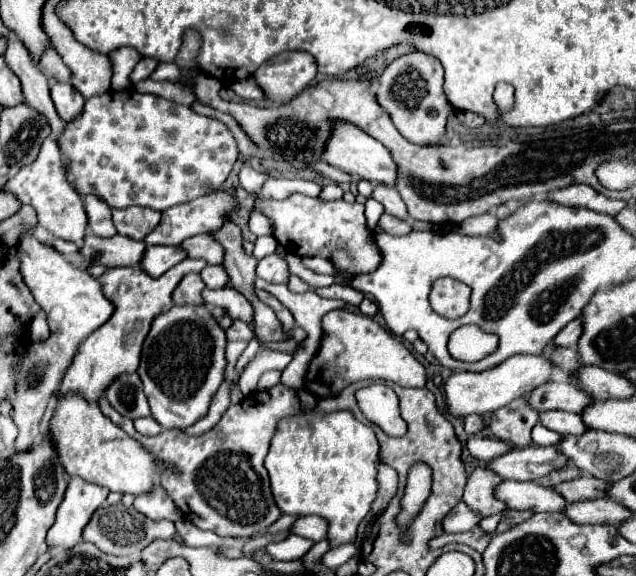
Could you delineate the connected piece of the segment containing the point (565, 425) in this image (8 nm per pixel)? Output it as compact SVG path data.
M544 411L540 413L540 423L560 435L580 435L586 431L580 415L572 415L566 411Z

